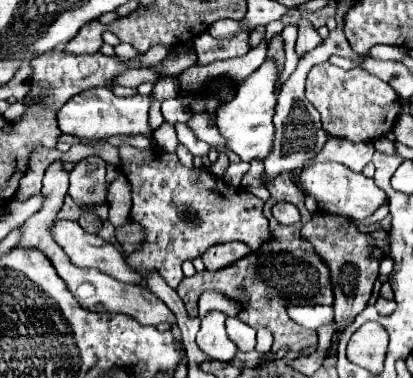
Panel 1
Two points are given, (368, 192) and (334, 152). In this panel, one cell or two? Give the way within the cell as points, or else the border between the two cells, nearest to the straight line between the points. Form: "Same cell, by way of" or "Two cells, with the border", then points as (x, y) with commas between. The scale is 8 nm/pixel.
Two cells, with the border (309, 165), (315, 165), (317, 163), (324, 162), (338, 162), (338, 164), (343, 164), (346, 168), (352, 170), (352, 172), (362, 173)

